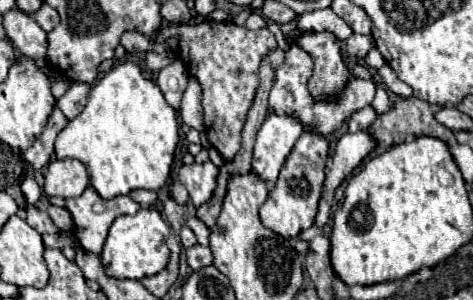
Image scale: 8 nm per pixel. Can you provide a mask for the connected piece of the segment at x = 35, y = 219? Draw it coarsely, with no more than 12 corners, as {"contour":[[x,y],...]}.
{"contour":[[29,205],[27,223],[39,233],[57,235],[53,225],[47,213]]}

